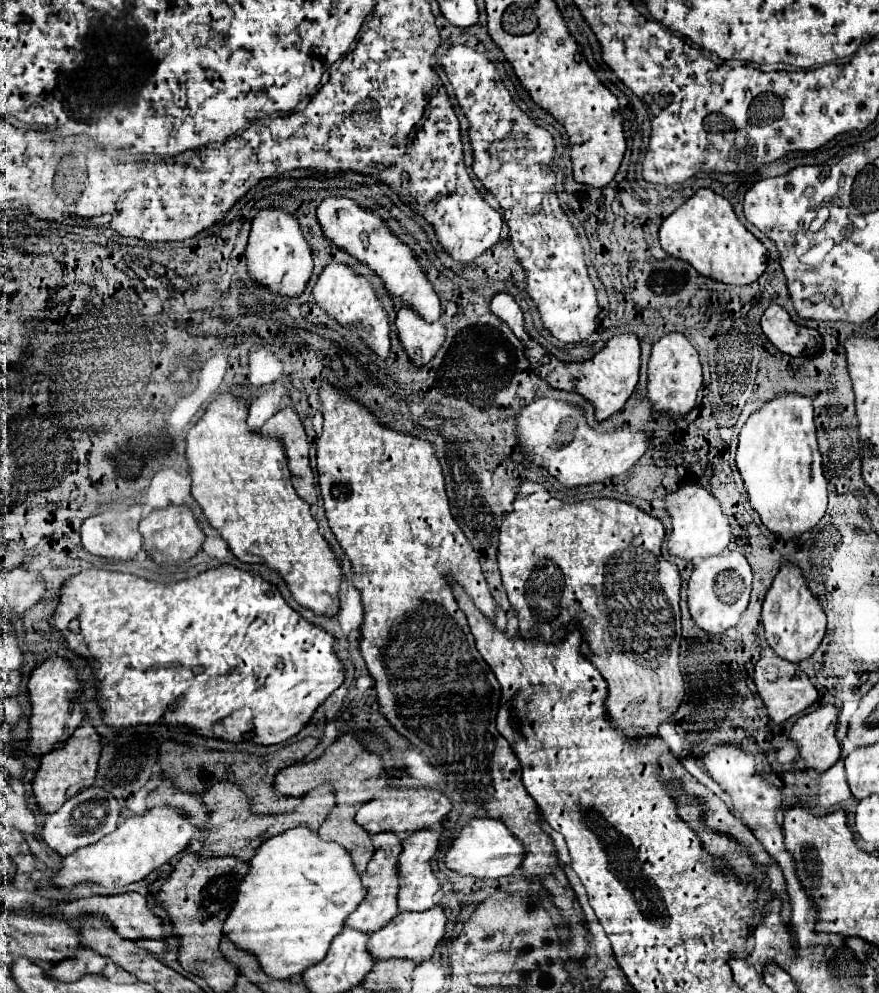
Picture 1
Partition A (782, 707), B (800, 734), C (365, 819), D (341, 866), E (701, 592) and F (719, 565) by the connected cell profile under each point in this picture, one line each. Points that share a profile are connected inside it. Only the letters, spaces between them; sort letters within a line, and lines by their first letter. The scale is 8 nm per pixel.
A
B
C
D
E F

